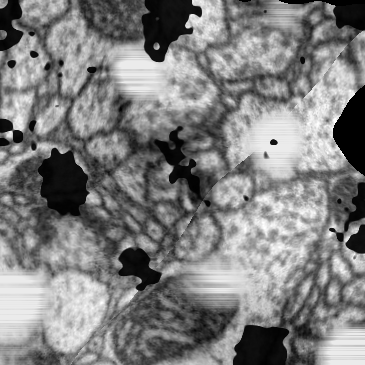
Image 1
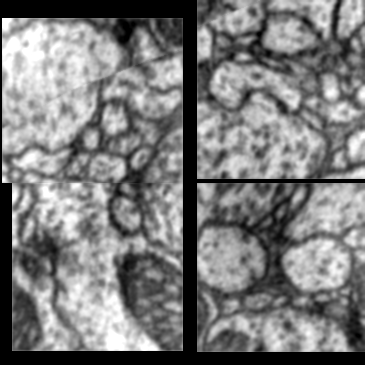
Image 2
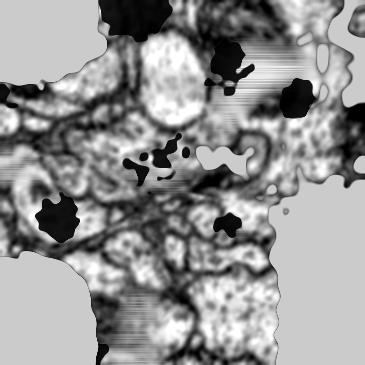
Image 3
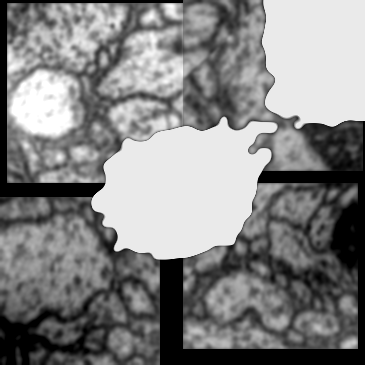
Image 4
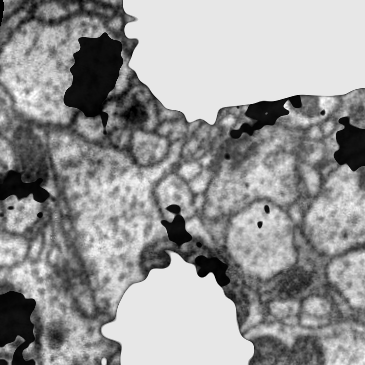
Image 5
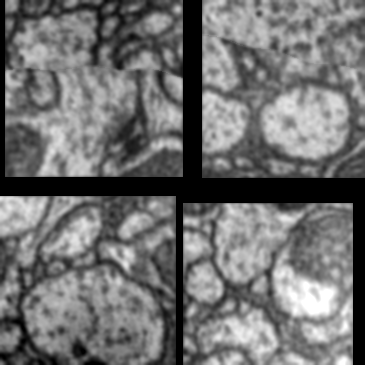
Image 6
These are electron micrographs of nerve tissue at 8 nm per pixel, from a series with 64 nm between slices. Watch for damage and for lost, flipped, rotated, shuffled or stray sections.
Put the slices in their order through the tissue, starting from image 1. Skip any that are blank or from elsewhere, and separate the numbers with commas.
1, 5, 3, 4, 2, 6

